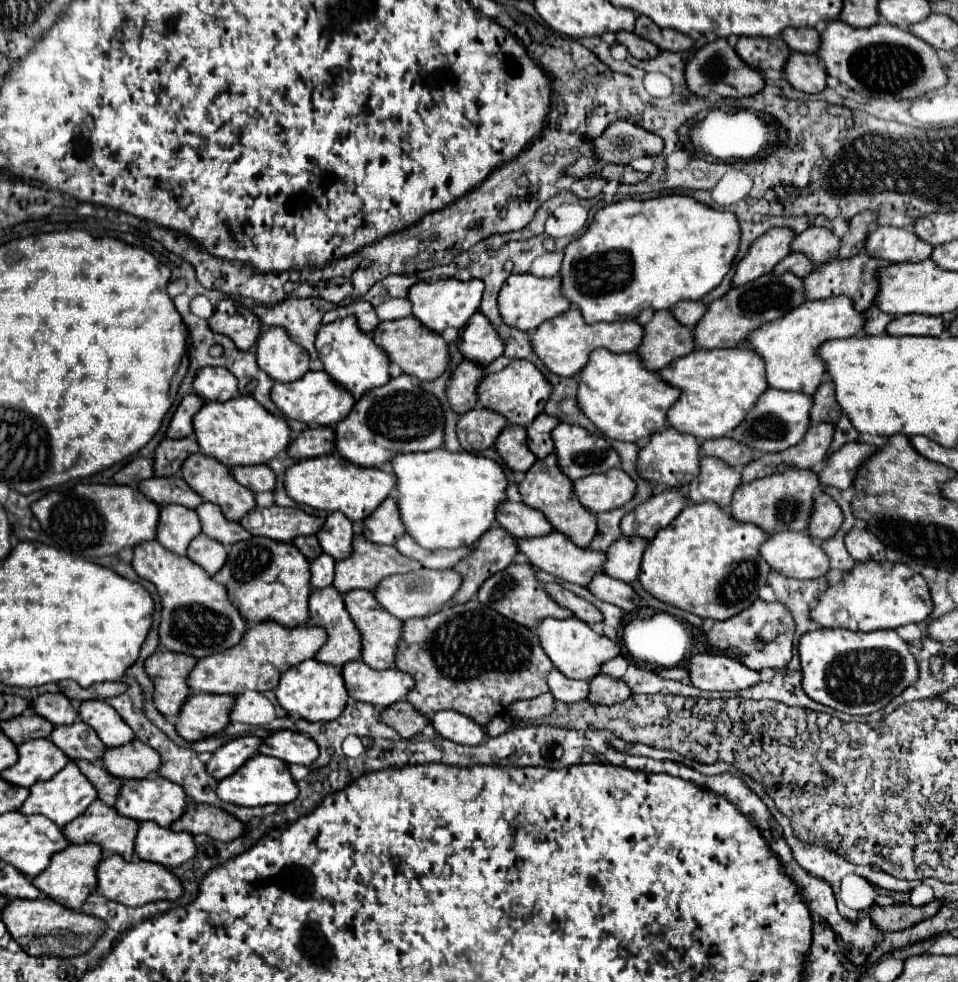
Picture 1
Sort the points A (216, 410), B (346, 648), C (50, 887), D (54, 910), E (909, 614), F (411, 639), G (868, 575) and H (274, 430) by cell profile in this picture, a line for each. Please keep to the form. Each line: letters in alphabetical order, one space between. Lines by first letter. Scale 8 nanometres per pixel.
A H
B
C
D
E G
F

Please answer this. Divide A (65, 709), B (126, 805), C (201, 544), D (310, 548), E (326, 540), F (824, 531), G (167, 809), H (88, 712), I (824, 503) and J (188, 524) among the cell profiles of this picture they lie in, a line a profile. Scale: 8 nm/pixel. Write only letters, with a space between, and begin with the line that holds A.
A
B G
C
D
E
F I
H
J

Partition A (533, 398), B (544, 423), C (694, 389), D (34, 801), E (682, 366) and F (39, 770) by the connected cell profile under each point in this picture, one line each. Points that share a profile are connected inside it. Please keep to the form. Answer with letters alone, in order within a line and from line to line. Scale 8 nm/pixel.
A
B
C E
D
F

